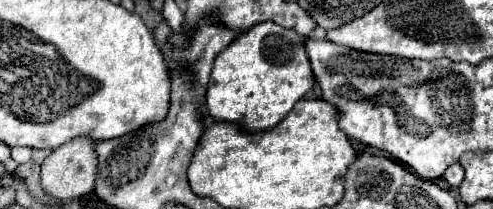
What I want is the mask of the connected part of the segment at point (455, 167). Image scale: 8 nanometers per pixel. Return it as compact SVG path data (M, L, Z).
M451 164L445 170L443 178L449 182L449 186L459 186L463 182L463 168L461 168L461 164Z

